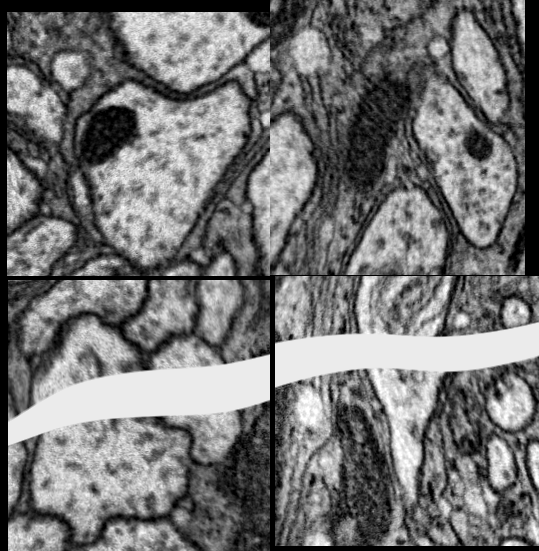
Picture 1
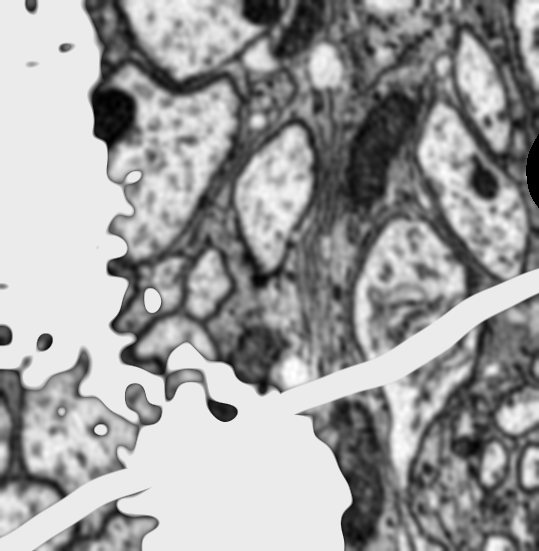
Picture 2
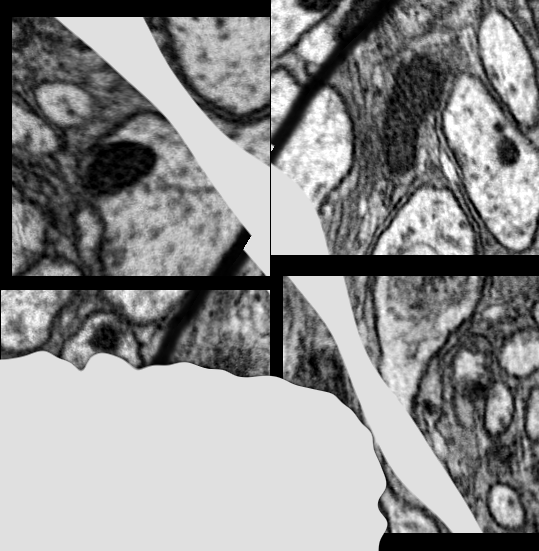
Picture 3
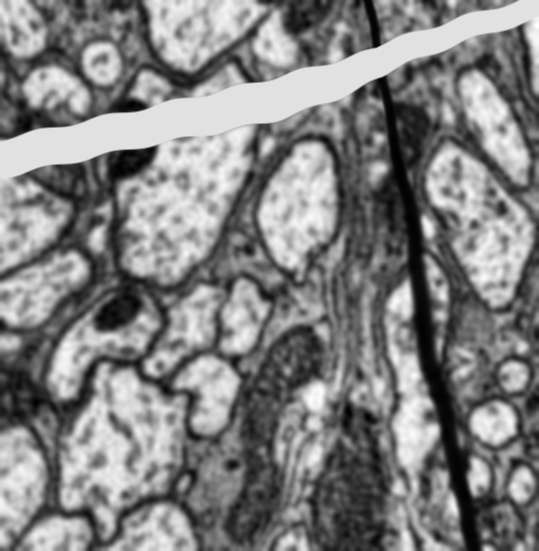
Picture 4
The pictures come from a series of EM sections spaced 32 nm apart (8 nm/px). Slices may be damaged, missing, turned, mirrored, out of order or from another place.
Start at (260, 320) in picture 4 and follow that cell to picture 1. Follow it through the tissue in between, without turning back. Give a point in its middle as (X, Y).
(220, 290)

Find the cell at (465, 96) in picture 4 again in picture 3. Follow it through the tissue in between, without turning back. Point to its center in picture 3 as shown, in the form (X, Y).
(509, 68)

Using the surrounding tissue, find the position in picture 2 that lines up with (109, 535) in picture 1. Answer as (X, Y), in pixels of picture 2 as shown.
(110, 531)

